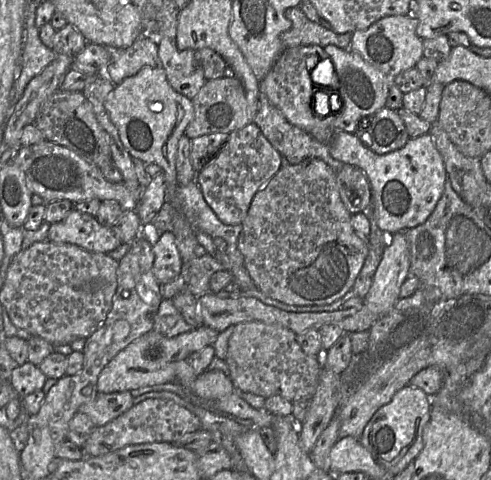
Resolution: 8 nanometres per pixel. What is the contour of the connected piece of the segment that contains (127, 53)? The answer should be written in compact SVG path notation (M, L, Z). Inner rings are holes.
M143 34L126 48L108 47L112 52L112 60L108 64L108 76L115 84L136 74L145 66L160 65L158 45L154 38Z

